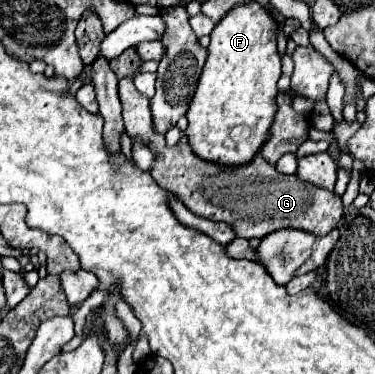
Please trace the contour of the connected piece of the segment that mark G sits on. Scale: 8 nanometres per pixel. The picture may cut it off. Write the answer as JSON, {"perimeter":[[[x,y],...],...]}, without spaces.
{"perimeter":[[[133,79],[119,81],[119,97],[129,137],[143,139],[143,143],[155,155],[155,163],[149,167],[151,177],[157,181],[159,187],[173,193],[195,215],[211,221],[225,221],[233,227],[237,237],[245,239],[263,239],[265,235],[287,227],[309,231],[313,235],[327,235],[341,221],[341,197],[337,197],[329,189],[301,181],[297,175],[279,173],[273,165],[265,163],[261,155],[257,155],[249,165],[227,169],[215,163],[201,161],[189,145],[167,147],[165,135],[153,129],[149,99],[135,89]]]}

